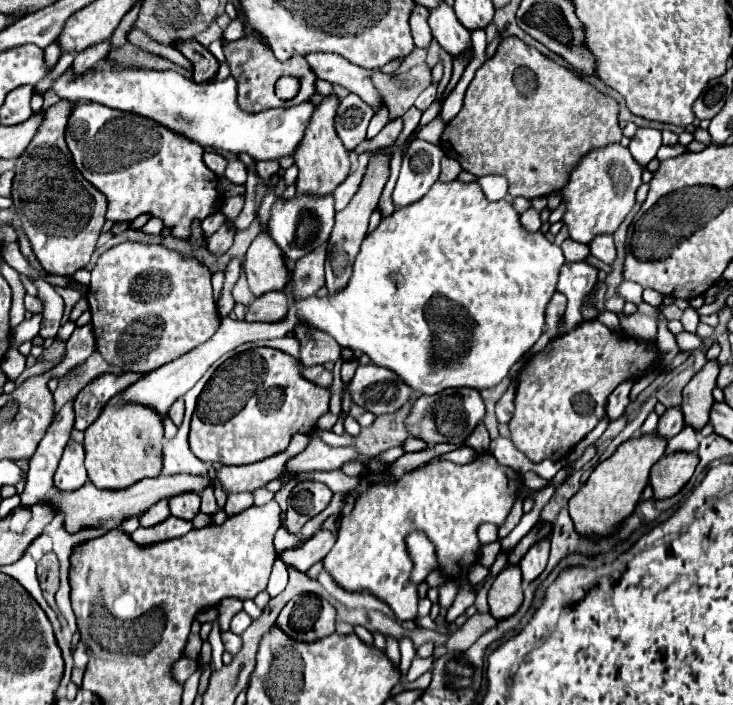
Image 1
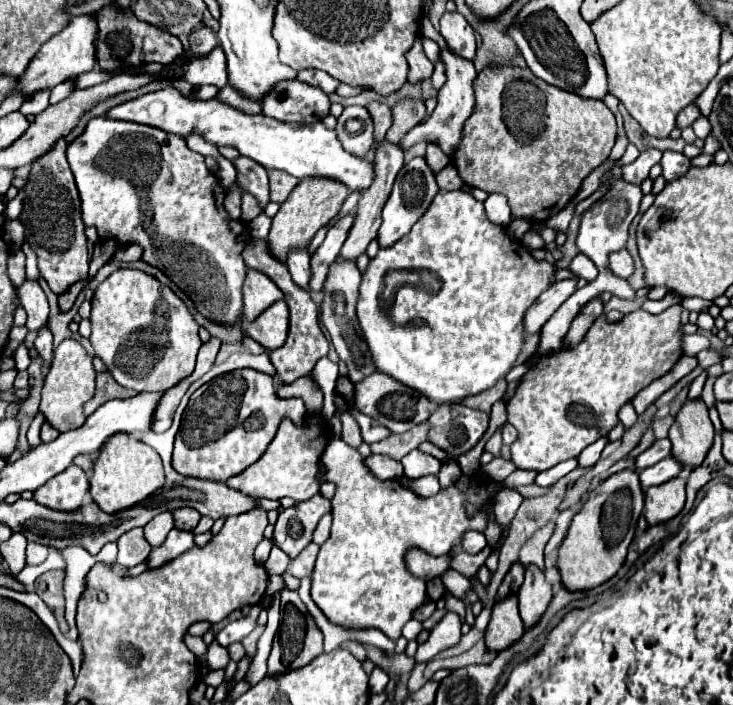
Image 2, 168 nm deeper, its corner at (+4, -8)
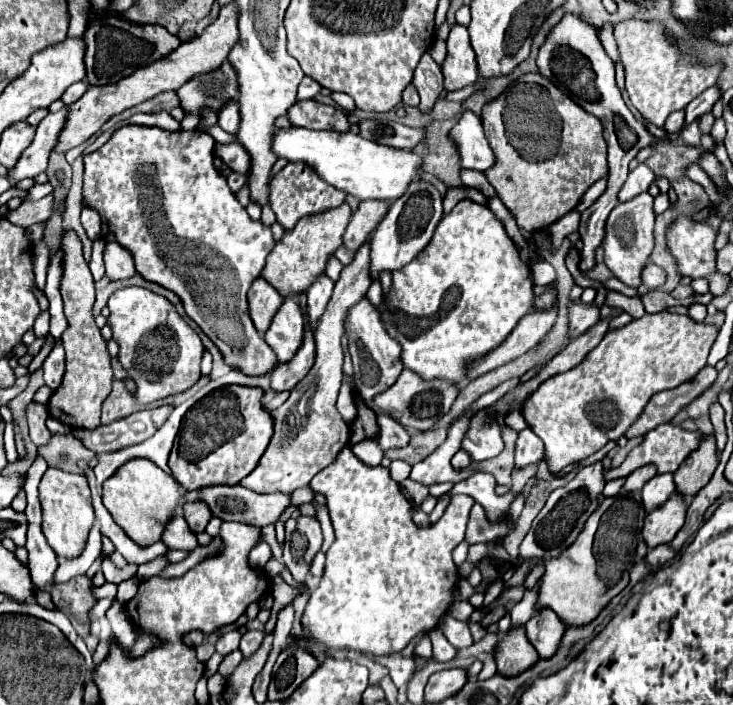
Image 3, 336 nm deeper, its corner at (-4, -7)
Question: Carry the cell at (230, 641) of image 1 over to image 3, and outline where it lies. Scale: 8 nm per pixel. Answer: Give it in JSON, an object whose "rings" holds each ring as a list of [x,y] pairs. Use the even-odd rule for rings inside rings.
{"rings":[[[246,631],[240,639],[240,651],[244,653],[244,657],[250,657],[252,653],[258,651],[258,647],[262,645],[264,639],[264,631]]]}

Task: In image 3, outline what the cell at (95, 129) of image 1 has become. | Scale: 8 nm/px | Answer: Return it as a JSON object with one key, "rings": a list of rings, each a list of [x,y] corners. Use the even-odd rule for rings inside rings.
{"rings":[[[126,125],[118,129],[104,147],[86,155],[84,165],[84,207],[100,213],[102,239],[116,241],[120,247],[128,249],[136,271],[146,281],[158,283],[182,299],[186,315],[220,349],[226,365],[250,377],[274,371],[280,361],[264,337],[254,331],[246,303],[252,281],[262,273],[266,257],[274,249],[272,231],[248,217],[246,209],[230,191],[226,177],[214,169],[214,139],[198,129],[166,131],[158,127]]]}

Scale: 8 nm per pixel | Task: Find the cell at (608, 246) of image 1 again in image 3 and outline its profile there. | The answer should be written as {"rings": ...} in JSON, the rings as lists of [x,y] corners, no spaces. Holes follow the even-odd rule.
{"rings":[[[648,263],[648,265],[644,267],[644,271],[642,271],[642,283],[644,283],[646,287],[650,287],[650,289],[658,289],[660,285],[666,283],[666,271],[660,269],[658,265]]]}

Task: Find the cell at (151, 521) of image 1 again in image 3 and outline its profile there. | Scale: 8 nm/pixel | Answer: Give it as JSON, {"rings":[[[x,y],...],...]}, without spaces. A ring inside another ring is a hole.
{"rings":[[[178,515],[166,525],[166,531],[162,535],[162,541],[168,549],[182,549],[182,551],[194,551],[198,547],[196,535],[190,531],[186,519]]]}

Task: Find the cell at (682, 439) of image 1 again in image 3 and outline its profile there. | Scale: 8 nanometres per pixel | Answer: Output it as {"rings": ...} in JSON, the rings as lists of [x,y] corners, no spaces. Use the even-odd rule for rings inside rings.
{"rings":[[[656,475],[652,477],[644,489],[642,489],[642,505],[650,513],[652,509],[658,509],[664,505],[664,501],[674,493],[674,481],[672,475]]]}

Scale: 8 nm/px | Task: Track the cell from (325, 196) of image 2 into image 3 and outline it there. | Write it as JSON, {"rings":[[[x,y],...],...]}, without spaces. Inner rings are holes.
{"rings":[[[344,203],[336,209],[330,209],[326,213],[300,219],[292,231],[284,233],[284,239],[280,243],[276,243],[276,247],[268,255],[262,277],[284,297],[306,293],[310,289],[310,283],[314,283],[314,279],[326,271],[328,259],[342,245],[342,235],[346,231],[348,223],[350,223],[348,203]]]}

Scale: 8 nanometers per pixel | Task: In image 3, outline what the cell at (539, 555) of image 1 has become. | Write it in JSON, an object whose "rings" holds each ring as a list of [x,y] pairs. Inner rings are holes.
{"rings":[[[550,609],[538,611],[528,623],[526,623],[526,637],[536,647],[538,655],[542,659],[550,659],[554,651],[558,651],[558,641],[562,639],[566,627],[558,619],[558,615]]]}

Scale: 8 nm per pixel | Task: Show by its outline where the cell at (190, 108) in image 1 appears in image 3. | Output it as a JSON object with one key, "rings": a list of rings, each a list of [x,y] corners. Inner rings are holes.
{"rings":[[[302,127],[276,129],[274,153],[288,161],[304,161],[316,169],[316,173],[330,185],[346,191],[348,195],[364,199],[394,201],[406,193],[406,187],[418,179],[422,169],[422,157],[412,151],[384,147],[380,143],[362,139],[354,133],[338,131],[310,131]]]}

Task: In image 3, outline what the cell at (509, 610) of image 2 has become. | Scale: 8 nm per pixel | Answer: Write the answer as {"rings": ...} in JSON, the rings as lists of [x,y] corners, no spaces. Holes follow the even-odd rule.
{"rings":[[[518,627],[518,629],[510,629],[498,641],[498,645],[494,647],[494,659],[498,665],[496,673],[514,677],[520,675],[520,671],[526,671],[526,667],[532,667],[540,657],[526,639],[524,627]]]}

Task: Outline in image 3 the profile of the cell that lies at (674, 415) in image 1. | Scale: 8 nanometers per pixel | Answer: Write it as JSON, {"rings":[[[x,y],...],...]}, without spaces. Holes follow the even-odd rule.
{"rings":[[[642,467],[638,471],[634,471],[622,485],[622,493],[630,493],[630,491],[640,491],[652,477],[656,475],[656,467]]]}

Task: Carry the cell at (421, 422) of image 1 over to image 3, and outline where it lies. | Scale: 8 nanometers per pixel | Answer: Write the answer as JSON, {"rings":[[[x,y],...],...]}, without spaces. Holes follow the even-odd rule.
{"rings":[[[480,411],[472,417],[470,429],[462,441],[462,449],[476,463],[492,459],[504,449],[504,441],[500,437],[500,427],[486,417],[486,411]]]}

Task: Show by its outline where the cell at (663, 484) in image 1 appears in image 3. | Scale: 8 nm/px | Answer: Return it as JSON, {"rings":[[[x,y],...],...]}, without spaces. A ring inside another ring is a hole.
{"rings":[[[674,493],[660,509],[654,509],[652,513],[646,515],[642,537],[648,549],[670,543],[670,539],[674,539],[674,535],[684,525],[686,509],[688,509],[688,503],[684,501],[684,497]]]}

